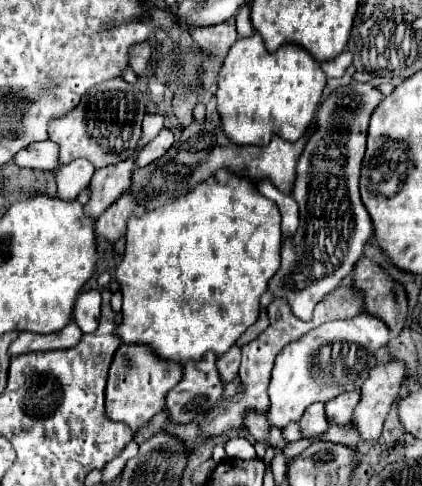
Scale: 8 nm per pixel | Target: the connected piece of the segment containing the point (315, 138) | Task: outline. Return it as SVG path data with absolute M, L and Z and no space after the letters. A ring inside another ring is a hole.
M350 79L348 85L328 91L318 105L318 111L316 111L316 117L312 123L314 133L312 133L310 141L306 143L304 153L298 159L296 181L292 187L292 197L300 205L300 225L296 229L296 235L292 237L296 257L282 257L282 267L268 281L268 291L272 293L272 297L274 299L282 297L298 319L308 321L312 317L314 307L352 273L356 261L364 253L366 241L372 237L372 221L360 199L358 179L360 179L362 157L366 151L368 121L370 121L372 111L376 109L376 105L382 99L384 99L384 95L378 91L378 87L374 83L370 83L370 81L362 83L362 81Z

